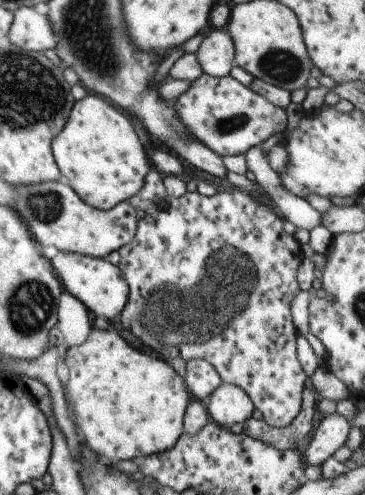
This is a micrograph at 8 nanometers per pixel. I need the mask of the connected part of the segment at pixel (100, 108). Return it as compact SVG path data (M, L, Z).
M86 94L81 100L73 102L62 130L50 138L50 150L68 188L96 210L109 210L134 196L142 188L142 180L151 167L129 116L94 94Z

